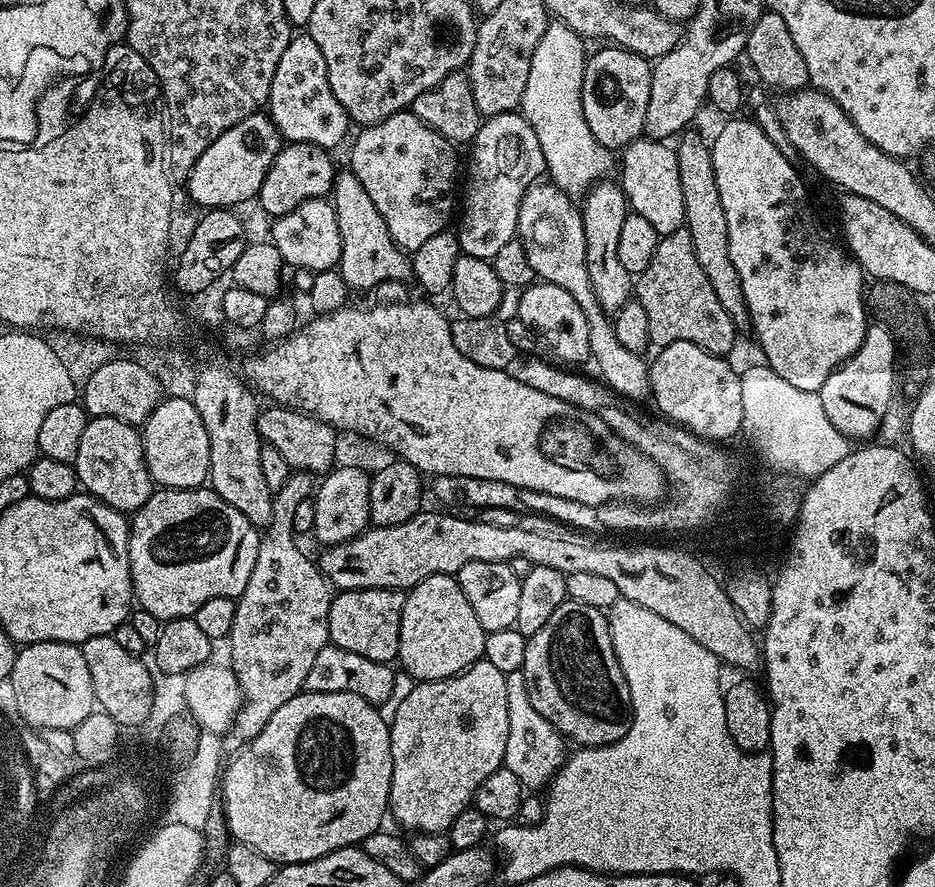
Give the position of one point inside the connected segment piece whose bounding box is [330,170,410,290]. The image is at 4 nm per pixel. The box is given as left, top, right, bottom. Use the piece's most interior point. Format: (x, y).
(370, 256)

